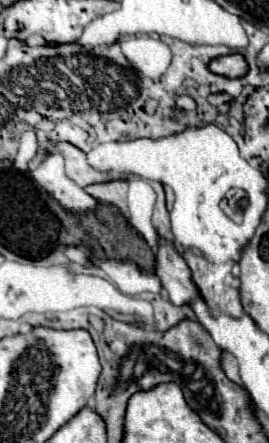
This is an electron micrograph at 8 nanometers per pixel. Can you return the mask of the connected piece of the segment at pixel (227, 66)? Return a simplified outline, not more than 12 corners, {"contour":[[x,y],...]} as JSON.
{"contour":[[240,53],[212,59],[208,69],[234,79],[248,73]]}

